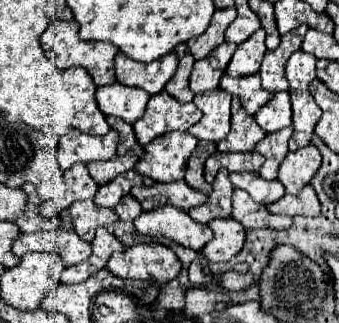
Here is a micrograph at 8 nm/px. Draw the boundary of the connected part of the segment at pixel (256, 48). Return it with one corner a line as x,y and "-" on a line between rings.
259,29
247,41
237,45
237,51
231,57
229,67
225,69
225,73
231,75
231,77
245,77
245,75
259,73
265,51
267,51
267,47
265,47
265,31

